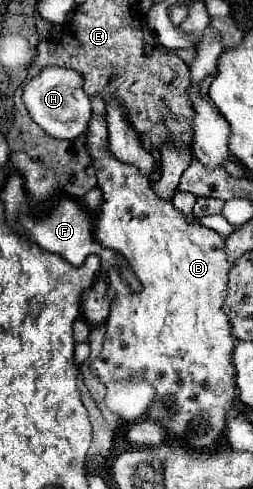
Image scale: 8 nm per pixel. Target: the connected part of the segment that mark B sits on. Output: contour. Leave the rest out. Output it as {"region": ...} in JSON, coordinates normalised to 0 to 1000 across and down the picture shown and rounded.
{"region":[[[368,235],[352,247],[344,305],[368,325],[383,382],[407,391],[407,415],[375,448],[375,485],[407,505],[470,517],[557,579],[557,595],[526,595],[462,546],[431,550],[423,566],[455,607],[439,616],[407,718],[391,734],[360,742],[368,765],[399,771],[415,787],[490,773],[589,779],[613,791],[621,812],[573,857],[636,865],[668,881],[668,894],[715,898],[747,918],[826,918],[866,902],[889,877],[897,840],[921,832],[929,816],[929,751],[913,730],[929,689],[913,685],[905,648],[881,636],[905,558],[881,485],[858,472],[794,460],[779,448],[747,456],[747,448],[692,427],[676,411],[652,411],[605,395],[605,374],[589,362],[542,354],[526,337],[462,329],[462,321],[431,313],[423,256],[415,239],[399,235]]]}

